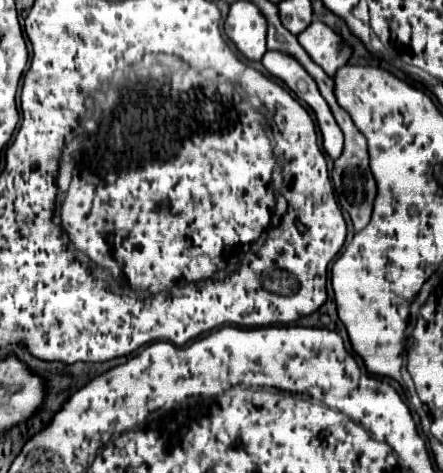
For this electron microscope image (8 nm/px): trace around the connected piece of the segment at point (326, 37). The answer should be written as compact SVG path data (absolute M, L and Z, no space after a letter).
M318 20L298 34L298 42L328 76L332 76L350 58L350 48L342 42L342 38Z

